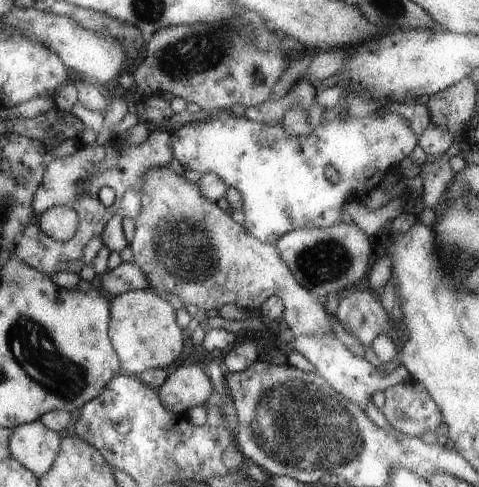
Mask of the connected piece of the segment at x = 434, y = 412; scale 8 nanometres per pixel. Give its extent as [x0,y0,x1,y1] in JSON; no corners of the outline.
[381,378,442,437]

